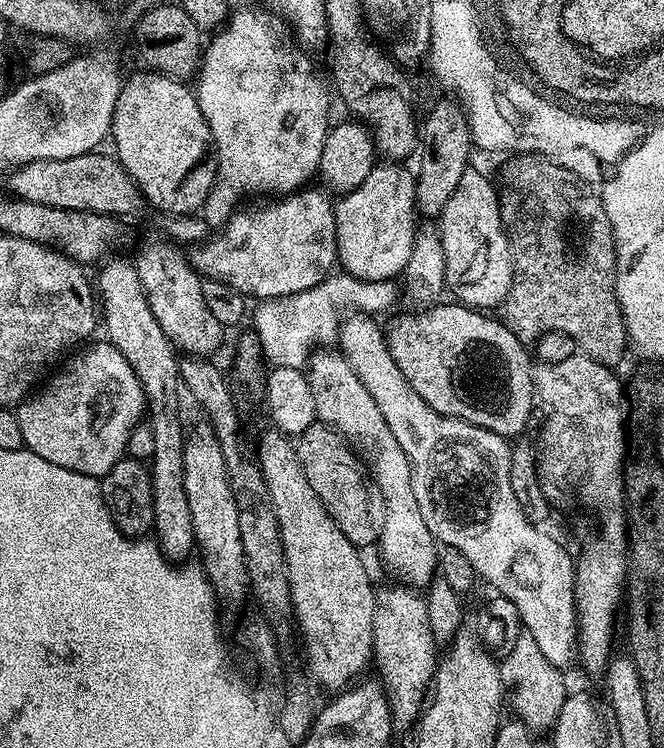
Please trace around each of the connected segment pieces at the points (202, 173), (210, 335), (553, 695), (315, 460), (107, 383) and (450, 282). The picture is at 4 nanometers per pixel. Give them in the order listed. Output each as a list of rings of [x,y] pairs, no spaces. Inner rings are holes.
[[[143,70],[144,72],[136,72],[132,77],[123,81],[120,93],[118,94],[118,102],[114,110],[114,118],[112,119],[112,130],[110,133],[111,143],[116,143],[114,155],[120,161],[121,166],[130,174],[130,178],[139,185],[144,199],[149,205],[153,204],[156,212],[169,212],[172,216],[191,216],[199,213],[204,207],[206,198],[210,194],[212,185],[216,182],[216,158],[213,149],[210,147],[212,142],[212,131],[210,126],[206,126],[206,118],[202,114],[202,110],[196,101],[196,93],[191,87],[188,88],[187,83],[181,82],[179,79],[173,78],[167,74],[161,74],[155,70]]]
[[[164,238],[159,239],[142,245],[140,257],[135,257],[140,288],[146,294],[148,305],[158,326],[162,326],[173,348],[190,356],[211,357],[213,355],[211,352],[219,350],[220,343],[226,336],[226,330],[218,322],[218,318],[210,314],[206,298],[202,298],[202,277],[192,267],[189,257],[185,253],[183,256],[180,253],[183,251],[175,243]]]
[[[519,633],[509,648],[510,652],[499,663],[500,678],[510,691],[510,704],[512,700],[515,715],[527,725],[529,731],[549,731],[556,723],[568,697],[568,690],[564,684],[565,673],[543,657],[537,642],[528,633]]]
[[[319,422],[311,424],[295,441],[295,445],[302,474],[306,474],[310,490],[318,494],[338,530],[342,530],[342,534],[346,534],[356,548],[367,550],[371,544],[373,547],[378,540],[378,524],[372,521],[372,508],[368,505],[370,484],[366,479],[366,464],[356,449],[336,429]]]
[[[104,338],[91,344],[73,351],[43,387],[15,409],[15,414],[24,447],[38,458],[99,478],[125,459],[130,434],[145,419],[146,401],[130,362],[120,351]]]
[[[469,166],[462,174],[462,182],[455,188],[454,194],[450,194],[450,202],[446,202],[438,220],[438,231],[444,251],[444,282],[447,291],[452,291],[456,295],[453,297],[459,303],[477,310],[499,309],[508,297],[512,285],[512,245],[508,243],[508,233],[500,216],[500,209],[497,185],[492,185],[476,166]]]

